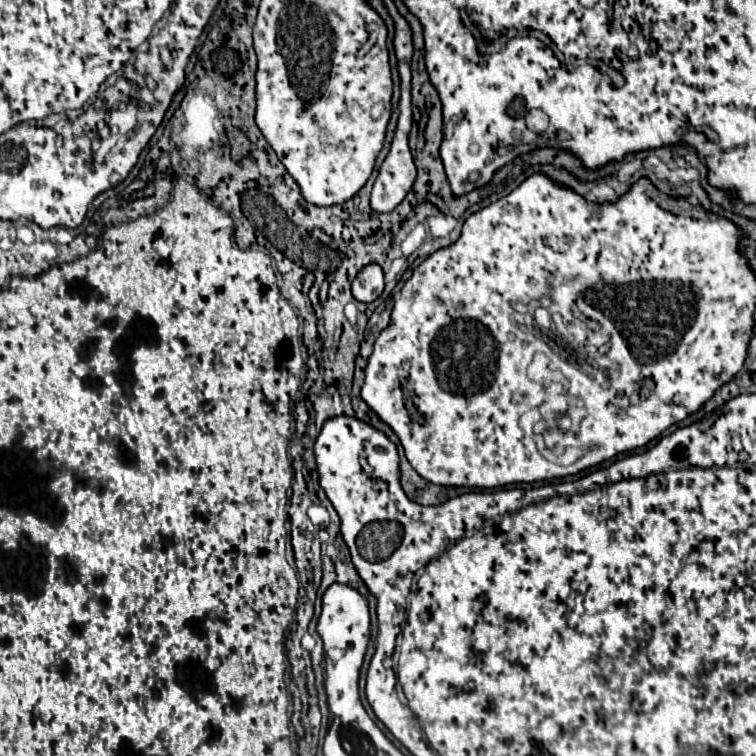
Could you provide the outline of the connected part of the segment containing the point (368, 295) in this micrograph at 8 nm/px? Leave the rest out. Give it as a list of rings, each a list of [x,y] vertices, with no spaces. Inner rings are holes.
[[[378,264],[366,266],[352,282],[352,296],[364,304],[374,302],[382,294],[382,290],[384,290],[384,274]]]

